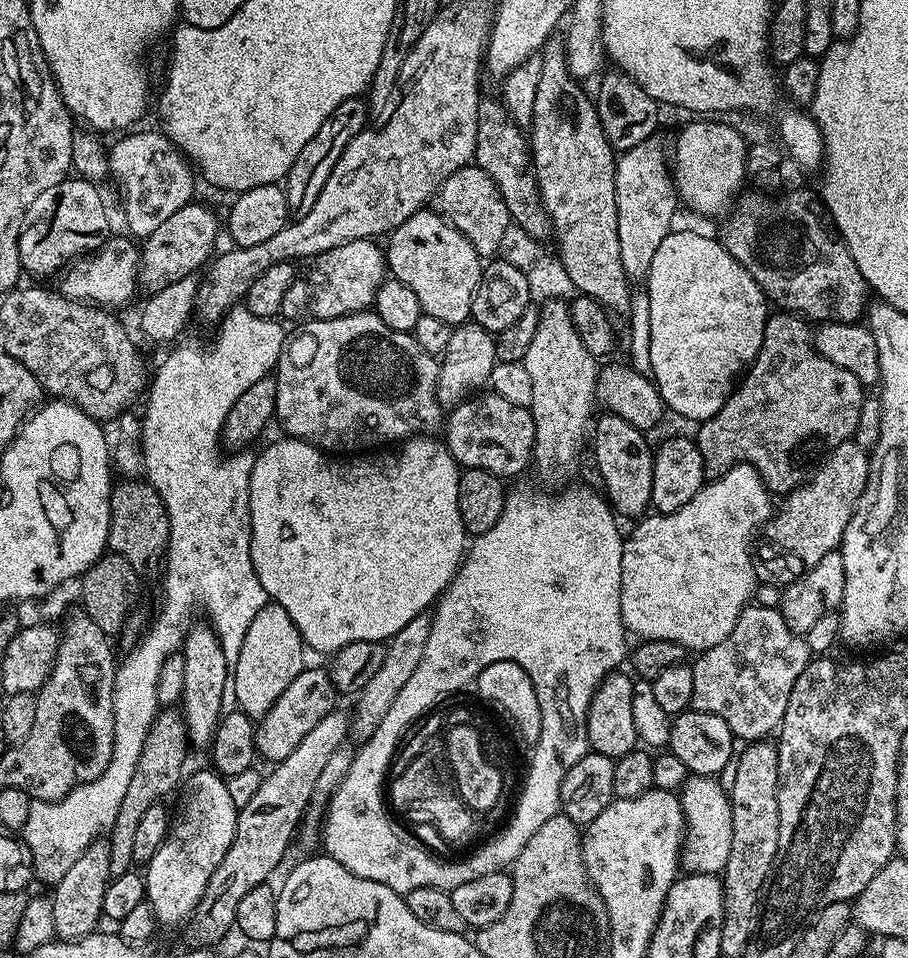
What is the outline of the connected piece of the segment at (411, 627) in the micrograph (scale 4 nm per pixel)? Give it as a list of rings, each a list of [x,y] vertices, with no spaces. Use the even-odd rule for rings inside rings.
[[[431,615],[410,618],[410,622],[406,622],[406,626],[402,626],[402,630],[398,630],[398,634],[394,634],[392,639],[387,641],[386,658],[382,658],[382,670],[378,670],[378,674],[374,674],[370,682],[366,682],[364,691],[359,693],[357,699],[360,701],[356,704],[356,713],[351,713],[350,732],[353,737],[367,738],[374,734],[374,730],[378,730],[382,718],[388,715],[390,706],[394,706],[398,690],[402,690],[402,686],[410,682],[410,674],[418,670],[418,662],[422,662],[422,654],[426,654],[426,638],[430,638],[431,629]]]

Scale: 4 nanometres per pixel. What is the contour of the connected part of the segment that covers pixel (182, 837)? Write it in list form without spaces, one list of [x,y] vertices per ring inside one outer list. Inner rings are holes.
[[[215,770],[208,772],[196,772],[192,777],[189,775],[188,793],[184,796],[184,805],[180,808],[180,817],[175,817],[174,823],[169,827],[168,837],[158,846],[158,854],[150,858],[146,866],[146,900],[152,906],[152,915],[155,916],[157,925],[172,928],[189,919],[195,913],[196,907],[208,886],[208,877],[218,870],[218,862],[226,858],[226,850],[234,842],[236,833],[236,813],[238,800],[232,797],[228,789],[229,781]]]

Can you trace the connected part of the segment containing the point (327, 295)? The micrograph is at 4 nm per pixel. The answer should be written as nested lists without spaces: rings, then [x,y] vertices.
[[[375,239],[355,240],[334,250],[326,250],[311,261],[312,307],[311,315],[318,320],[342,318],[355,312],[369,311],[376,303],[378,286],[386,278],[386,252]]]

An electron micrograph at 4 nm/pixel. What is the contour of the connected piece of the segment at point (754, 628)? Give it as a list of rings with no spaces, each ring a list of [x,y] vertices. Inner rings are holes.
[[[749,606],[742,610],[738,622],[734,622],[734,630],[730,630],[725,640],[718,642],[718,646],[710,646],[695,659],[690,664],[694,674],[691,711],[718,714],[718,718],[728,723],[737,741],[751,742],[765,739],[779,729],[794,683],[812,659],[812,653],[807,639],[790,630],[779,609]]]

